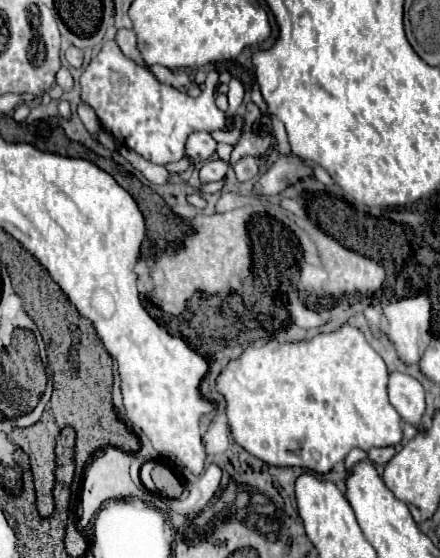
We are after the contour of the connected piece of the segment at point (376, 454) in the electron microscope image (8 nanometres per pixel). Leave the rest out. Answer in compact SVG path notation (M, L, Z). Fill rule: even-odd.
M386 446L386 448L370 448L368 450L368 460L374 464L386 464L392 456L394 456L394 448Z

